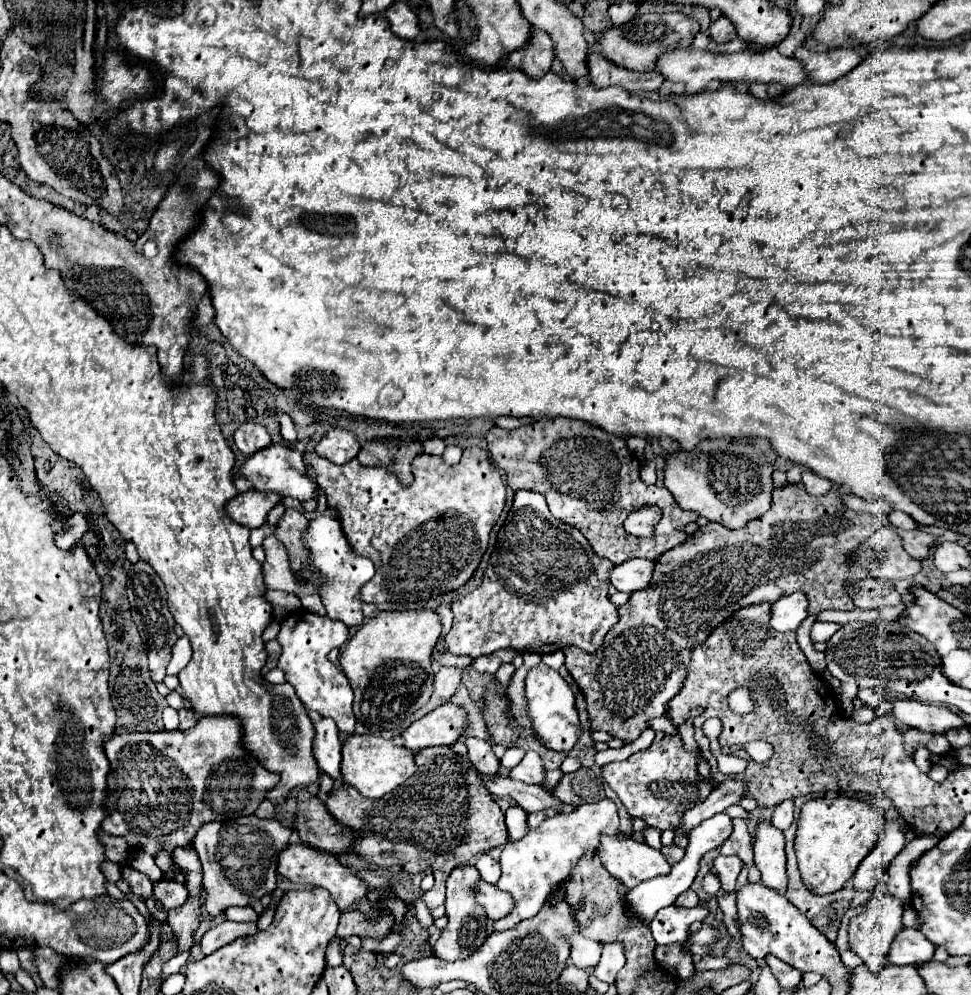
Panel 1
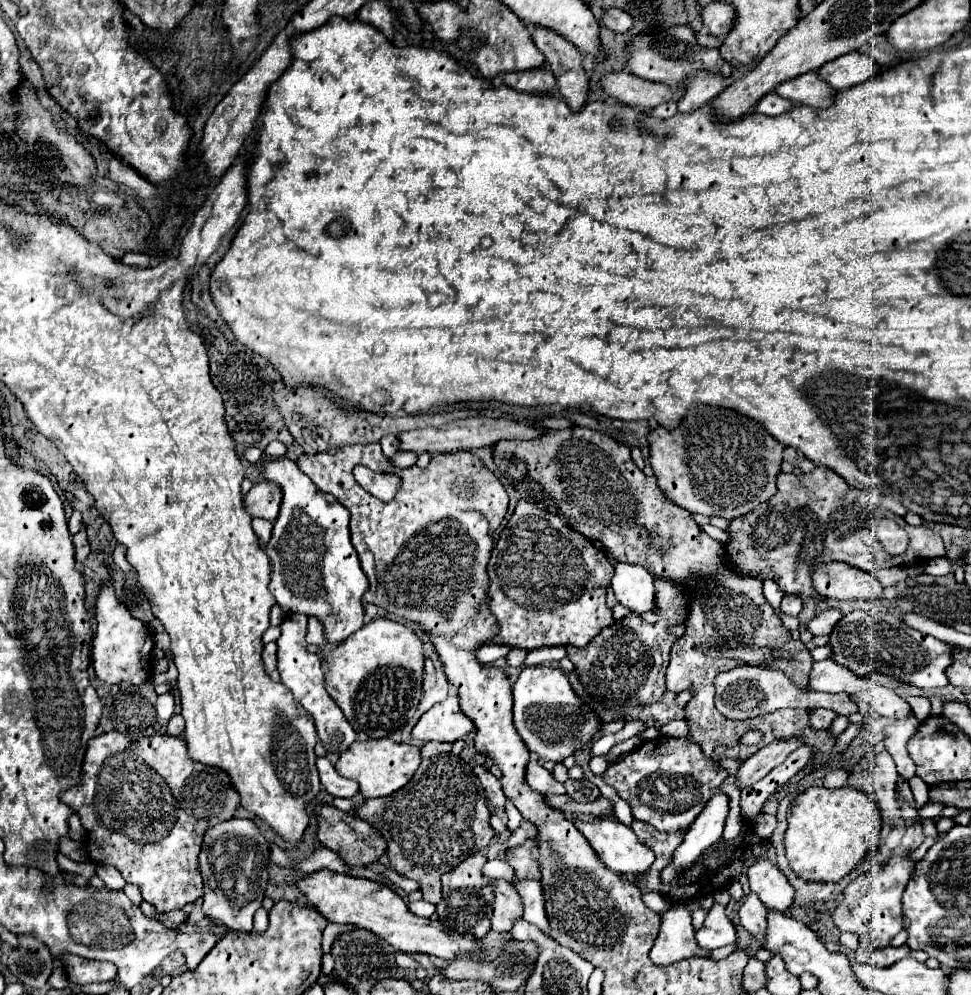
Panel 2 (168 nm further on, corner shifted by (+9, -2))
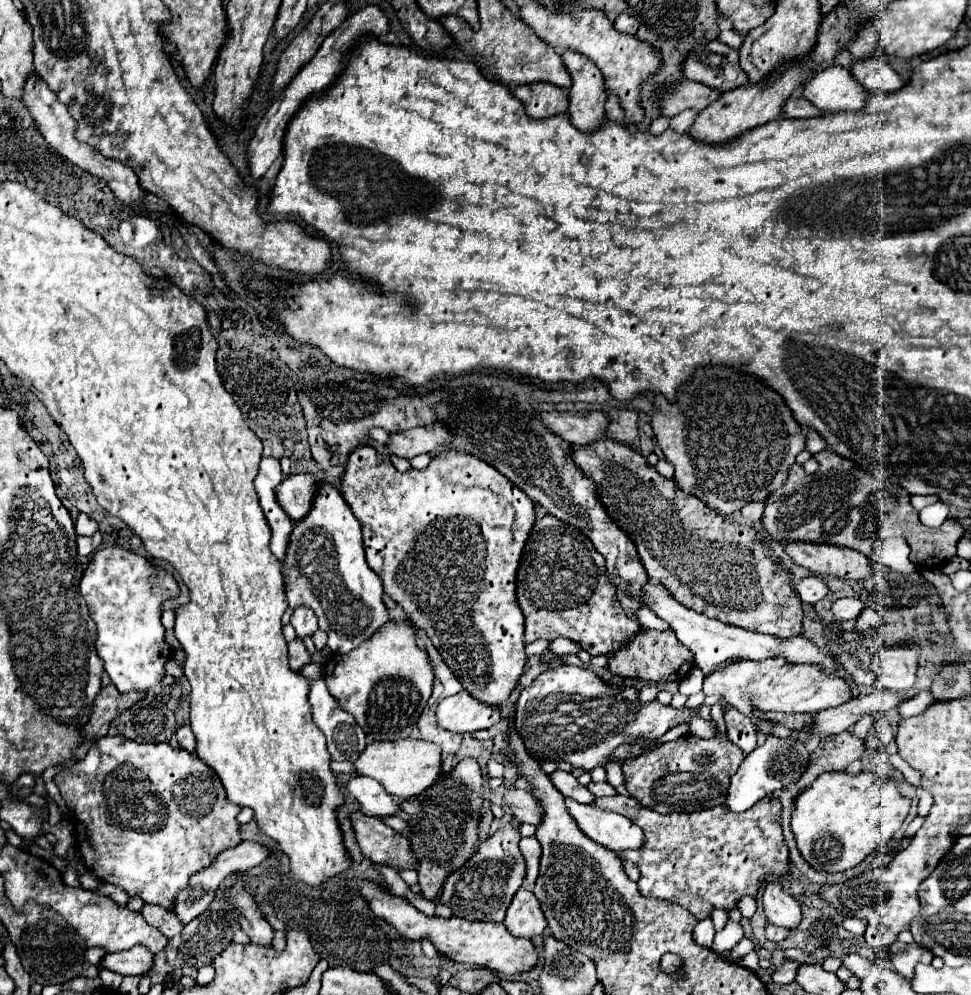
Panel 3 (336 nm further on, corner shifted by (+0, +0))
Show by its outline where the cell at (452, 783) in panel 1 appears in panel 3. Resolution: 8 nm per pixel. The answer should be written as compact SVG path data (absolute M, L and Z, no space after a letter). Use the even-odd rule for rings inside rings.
M463 758L455 764L453 770L441 772L439 778L419 796L403 800L399 804L405 814L407 826L411 830L409 842L411 852L417 860L421 894L433 900L447 874L459 870L477 848L479 840L479 822L483 806L483 776L475 758Z

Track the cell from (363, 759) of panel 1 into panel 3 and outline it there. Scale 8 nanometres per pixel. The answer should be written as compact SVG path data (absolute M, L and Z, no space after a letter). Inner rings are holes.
M397 740L397 742L373 742L369 744L361 756L355 760L355 772L361 776L369 776L377 780L391 796L395 798L411 798L417 796L417 792L425 790L427 784L431 784L439 776L439 764L441 764L441 750L433 742L425 740Z

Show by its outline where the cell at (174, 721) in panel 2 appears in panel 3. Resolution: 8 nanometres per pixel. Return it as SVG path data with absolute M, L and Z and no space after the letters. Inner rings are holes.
M181 726L181 728L177 730L177 740L179 740L179 744L181 744L185 750L195 752L195 734L193 734L191 726Z

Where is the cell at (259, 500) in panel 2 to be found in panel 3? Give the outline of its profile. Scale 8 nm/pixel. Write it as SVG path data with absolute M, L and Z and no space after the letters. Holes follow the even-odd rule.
M295 474L287 476L275 490L277 502L281 508L285 508L287 516L295 522L305 516L309 510L309 504L313 500L313 488L317 480L313 474Z

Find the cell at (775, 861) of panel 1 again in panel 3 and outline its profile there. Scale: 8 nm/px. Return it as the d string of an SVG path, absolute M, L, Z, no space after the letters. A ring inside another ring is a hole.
M773 880L767 884L763 892L763 906L765 906L769 924L795 928L801 920L799 902L795 900L793 894L787 892L787 888L779 880Z

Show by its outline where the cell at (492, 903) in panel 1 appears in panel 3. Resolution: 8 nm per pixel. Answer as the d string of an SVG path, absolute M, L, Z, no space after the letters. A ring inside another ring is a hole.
M527 888L517 890L503 924L513 936L519 936L519 938L541 936L547 928L541 904L535 898L535 894Z

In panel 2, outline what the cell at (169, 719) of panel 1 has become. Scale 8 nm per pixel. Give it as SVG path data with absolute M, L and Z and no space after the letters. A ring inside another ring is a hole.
M162 694L162 696L158 696L156 712L158 712L160 718L170 720L170 716L174 714L174 696L172 696L172 694Z

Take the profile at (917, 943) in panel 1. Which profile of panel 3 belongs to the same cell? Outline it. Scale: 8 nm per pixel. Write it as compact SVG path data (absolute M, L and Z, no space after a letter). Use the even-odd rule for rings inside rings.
M893 942L889 948L887 948L887 954L889 954L889 960L893 962L895 970L909 978L913 976L913 968L923 962L923 964L931 964L933 960L933 954L927 950L927 948L921 948L919 944L903 944L903 942Z

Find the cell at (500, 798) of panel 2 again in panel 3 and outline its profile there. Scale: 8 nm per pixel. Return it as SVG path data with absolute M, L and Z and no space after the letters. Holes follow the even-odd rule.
M509 786L503 792L503 802L505 802L505 806L511 808L513 816L519 822L527 822L527 824L533 824L533 826L539 824L541 808L539 808L537 800L531 796L531 792L521 790L517 786Z

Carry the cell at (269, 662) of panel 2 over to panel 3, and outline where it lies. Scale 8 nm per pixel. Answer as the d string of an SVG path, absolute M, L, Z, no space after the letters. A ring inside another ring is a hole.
M301 640L289 642L289 668L291 670L299 670L299 668L303 668L309 662L311 662L311 656L307 654L303 642Z

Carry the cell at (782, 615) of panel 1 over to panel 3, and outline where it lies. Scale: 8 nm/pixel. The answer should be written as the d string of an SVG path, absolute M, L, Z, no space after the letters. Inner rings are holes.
M803 578L799 584L797 584L797 594L801 598L803 604L815 604L819 602L821 598L825 598L827 594L827 586L823 584L821 578Z

